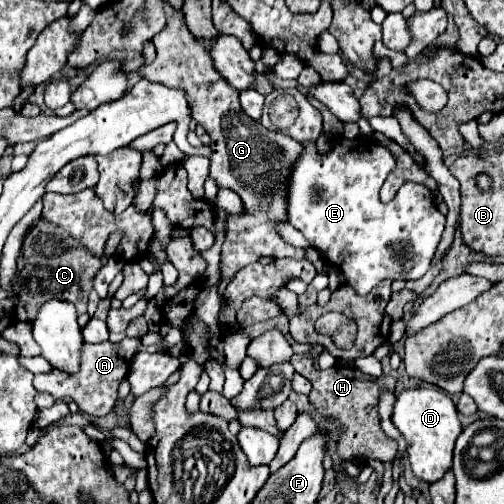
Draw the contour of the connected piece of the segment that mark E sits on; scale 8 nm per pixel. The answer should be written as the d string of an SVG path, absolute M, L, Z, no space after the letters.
M340 140L326 156L316 152L314 142L304 142L304 154L292 168L288 188L288 220L298 228L306 240L310 240L324 260L330 260L348 278L348 284L360 294L368 294L382 280L418 280L428 268L436 252L444 230L444 214L436 212L432 192L424 185L406 182L392 199L384 204L378 192L394 166L386 166L386 148L380 146L380 154L360 152L358 140Z

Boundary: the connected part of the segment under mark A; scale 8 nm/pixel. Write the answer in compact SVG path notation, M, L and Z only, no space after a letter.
M124 338L118 344L112 342L102 342L102 344L84 344L82 348L82 366L80 372L76 374L66 374L62 370L52 370L50 374L38 374L34 376L34 388L38 392L48 392L54 398L72 398L84 414L90 416L106 416L116 402L118 394L118 384L128 372L128 362L132 356L138 352L140 340L138 338Z

